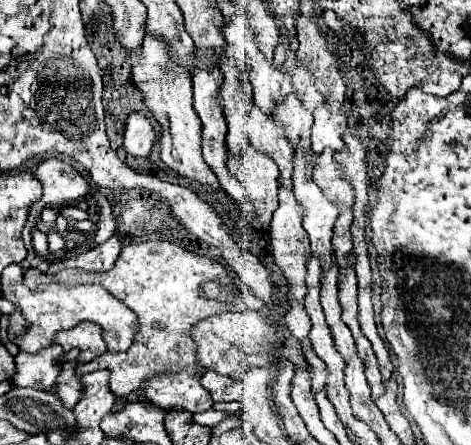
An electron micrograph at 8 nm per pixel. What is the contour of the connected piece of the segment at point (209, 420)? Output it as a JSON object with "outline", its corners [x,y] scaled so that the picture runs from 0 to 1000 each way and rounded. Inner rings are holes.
{"outline":[[[435,924],[435,928],[414,928],[414,946],[423,946],[435,960],[456,960],[465,946],[486,937],[478,924]]]}

